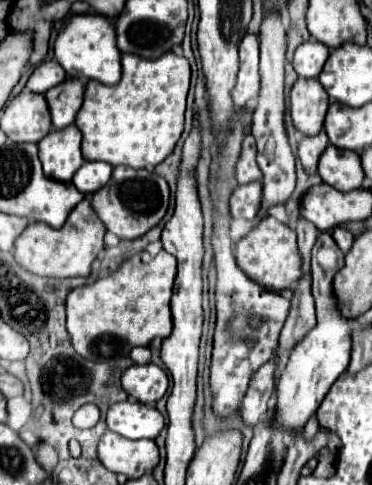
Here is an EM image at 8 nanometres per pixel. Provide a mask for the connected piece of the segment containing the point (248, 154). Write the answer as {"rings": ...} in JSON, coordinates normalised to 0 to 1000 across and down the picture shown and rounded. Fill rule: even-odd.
{"rings":[[[661,278],[634,336],[634,373],[640,381],[651,381],[683,369],[704,369],[704,353],[694,353],[694,336],[683,328],[683,278]]]}

